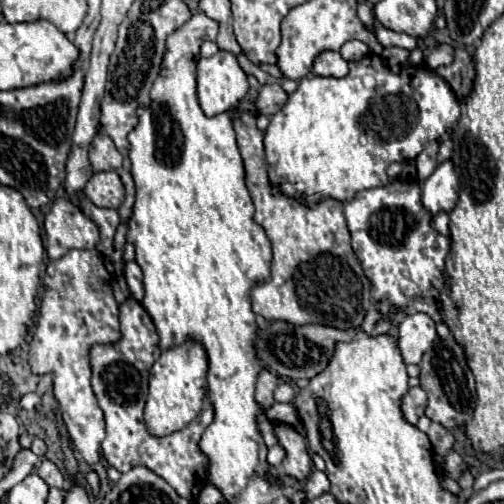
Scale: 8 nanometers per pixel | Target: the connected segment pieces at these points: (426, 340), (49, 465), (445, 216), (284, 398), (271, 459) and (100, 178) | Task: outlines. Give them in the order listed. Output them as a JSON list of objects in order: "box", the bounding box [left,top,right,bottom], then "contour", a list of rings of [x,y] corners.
[{"box":[399,312,437,364],"contour":[[[423,312],[409,314],[399,324],[399,348],[407,364],[419,364],[421,356],[431,348],[437,338],[435,320]]]},{"box":[37,460,63,488],"contour":[[[43,460],[41,466],[39,466],[39,472],[37,472],[49,486],[57,486],[57,488],[63,488],[63,476],[59,472],[59,468],[55,466],[53,460]]]},{"box":[433,212,449,235],"contour":[[[440,212],[433,219],[433,228],[442,235],[449,235],[449,214],[446,212]]]},{"box":[275,382,295,402],"contour":[[[283,382],[275,388],[275,400],[277,402],[293,402],[293,396],[295,396],[295,392],[293,392],[291,384],[287,384],[287,382]]]},{"box":[267,444,285,468],"contour":[[[276,444],[273,448],[270,448],[267,454],[267,463],[271,468],[281,464],[285,457],[285,450],[279,445]]]},{"box":[85,172,125,208],"contour":[[[95,172],[85,186],[87,198],[99,208],[119,208],[125,198],[125,188],[117,172]]]}]

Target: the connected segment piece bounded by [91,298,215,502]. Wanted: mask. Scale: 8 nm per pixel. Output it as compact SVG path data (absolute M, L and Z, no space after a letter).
M129 298L121 304L119 312L121 320L121 334L123 338L111 346L93 346L91 348L91 368L93 368L93 392L99 400L101 410L105 412L107 436L101 442L101 450L109 466L117 468L119 472L127 472L135 466L147 466L157 476L167 480L177 494L195 502L201 488L207 484L207 464L209 458L199 450L199 440L207 426L213 422L213 406L205 402L201 414L187 424L183 430L177 430L167 436L153 436L147 430L143 408L147 402L147 386L149 386L149 368L159 358L159 336L155 324L147 310L135 300Z

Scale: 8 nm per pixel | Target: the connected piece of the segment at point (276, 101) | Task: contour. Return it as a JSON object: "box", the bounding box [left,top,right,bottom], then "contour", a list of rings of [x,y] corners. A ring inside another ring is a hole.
{"box":[255,82,287,116],"contour":[[[271,82],[271,84],[265,84],[261,90],[259,90],[259,96],[255,100],[255,108],[257,108],[257,114],[265,114],[265,116],[273,116],[287,100],[287,94],[283,92],[283,88],[277,84],[277,82]]]}

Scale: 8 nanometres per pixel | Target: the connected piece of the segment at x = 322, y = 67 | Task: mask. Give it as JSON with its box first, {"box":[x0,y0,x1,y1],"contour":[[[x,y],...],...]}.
{"box":[311,50,349,78],"contour":[[[325,50],[323,54],[319,54],[319,58],[315,58],[311,72],[317,74],[317,76],[341,78],[341,76],[345,76],[349,72],[349,68],[347,68],[347,60],[339,52]]]}

